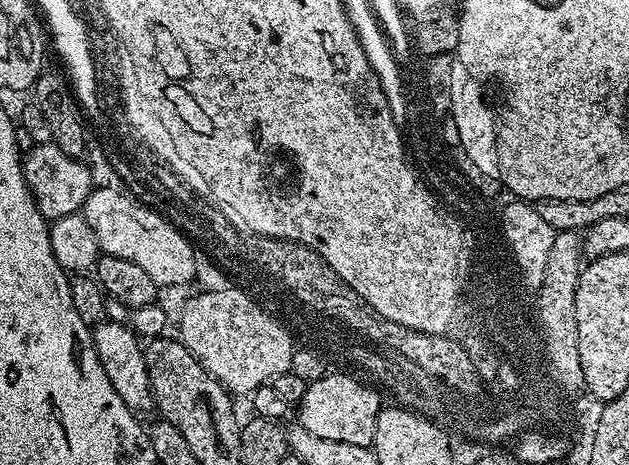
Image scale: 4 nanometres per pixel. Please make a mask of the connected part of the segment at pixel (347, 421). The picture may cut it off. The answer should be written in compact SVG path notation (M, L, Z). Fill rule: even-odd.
M328 372L317 381L308 384L302 401L297 405L298 424L309 433L327 441L371 447L374 444L376 421L383 408L379 392L368 382L347 373Z

